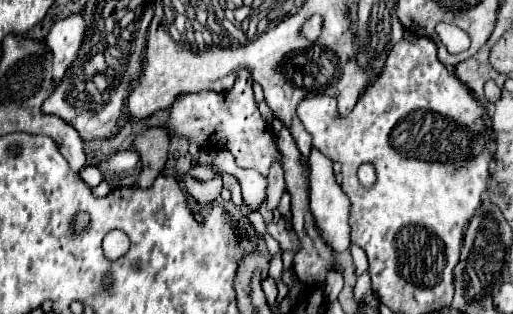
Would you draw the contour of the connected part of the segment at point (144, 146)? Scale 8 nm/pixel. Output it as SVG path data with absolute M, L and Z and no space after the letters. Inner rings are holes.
M165 127L149 129L147 133L139 135L131 149L137 149L141 153L141 173L139 173L139 187L151 187L153 181L159 177L159 173L165 167L167 153L169 153L171 137Z

